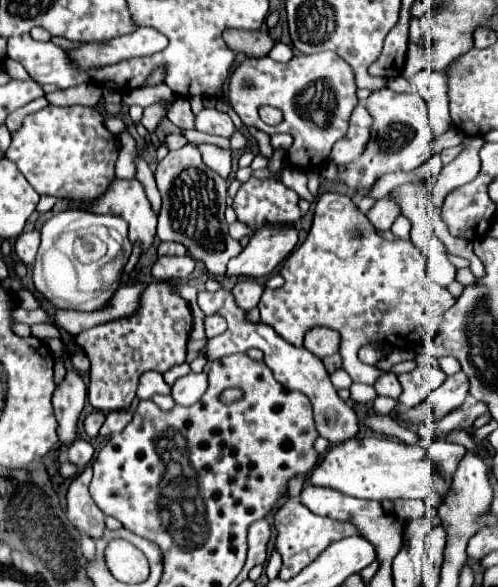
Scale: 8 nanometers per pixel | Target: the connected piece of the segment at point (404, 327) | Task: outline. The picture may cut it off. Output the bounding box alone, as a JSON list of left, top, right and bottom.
[258,192,456,384]

